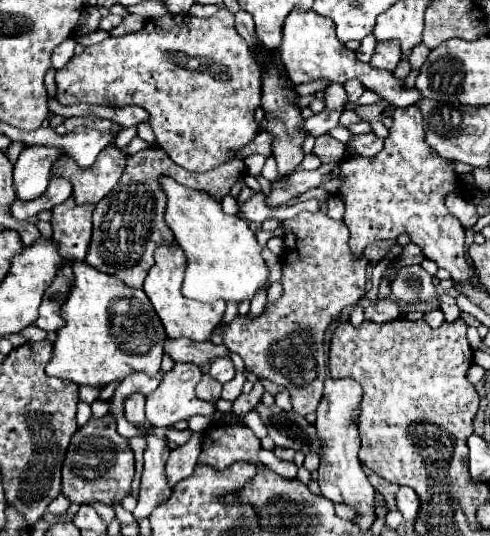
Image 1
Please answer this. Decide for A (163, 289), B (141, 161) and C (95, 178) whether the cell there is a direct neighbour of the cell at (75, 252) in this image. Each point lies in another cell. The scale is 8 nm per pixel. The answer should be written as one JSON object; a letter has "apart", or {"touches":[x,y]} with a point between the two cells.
{"A":"apart","B":{"touches":[91,232]},"C":{"touches":[81,203]}}

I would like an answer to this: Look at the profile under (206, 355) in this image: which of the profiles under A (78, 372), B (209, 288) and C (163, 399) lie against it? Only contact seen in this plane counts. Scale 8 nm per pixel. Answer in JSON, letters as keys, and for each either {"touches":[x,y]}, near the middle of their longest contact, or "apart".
{"A":{"touches":[163,344]},"B":"apart","C":{"touches":[192,363]}}

